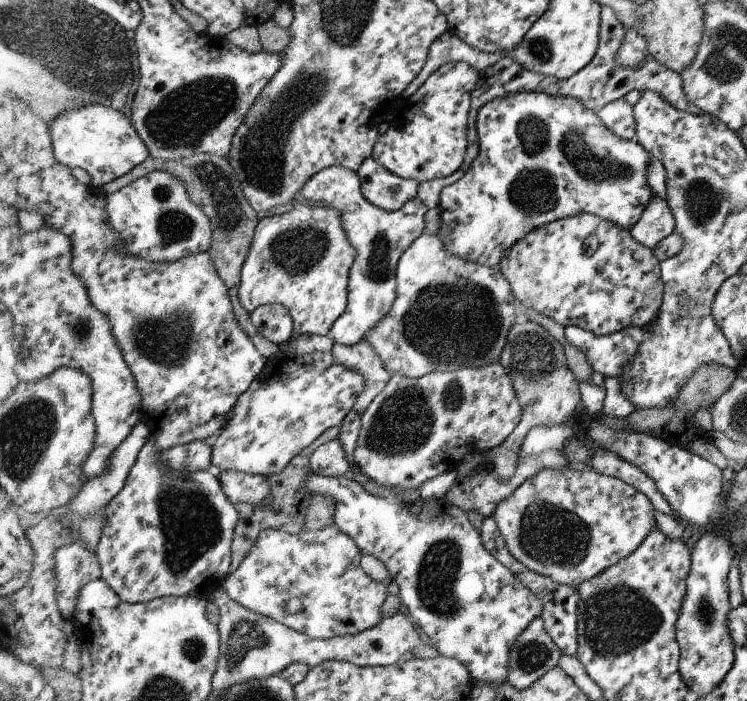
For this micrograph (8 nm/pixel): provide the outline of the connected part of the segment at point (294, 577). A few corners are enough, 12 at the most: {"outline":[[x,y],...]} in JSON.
{"outline":[[335,525],[264,529],[223,588],[314,639],[379,624],[386,586]]}

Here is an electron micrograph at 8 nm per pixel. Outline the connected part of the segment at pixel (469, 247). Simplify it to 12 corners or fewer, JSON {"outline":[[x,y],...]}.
{"outline":[[578,98],[479,110],[480,152],[441,191],[452,256],[498,267],[531,230],[626,230],[651,152]]}

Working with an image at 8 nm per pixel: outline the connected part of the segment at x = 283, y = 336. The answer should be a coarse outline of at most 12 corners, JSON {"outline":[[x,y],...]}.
{"outline":[[270,303],[251,309],[257,330],[280,345],[292,338],[287,307]]}

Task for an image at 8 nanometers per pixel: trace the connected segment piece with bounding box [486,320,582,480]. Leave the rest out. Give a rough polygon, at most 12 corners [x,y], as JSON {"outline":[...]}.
{"outline":[[534,321],[512,325],[499,363],[523,420],[486,454],[510,480],[536,426],[567,423],[582,399],[564,347]]}

